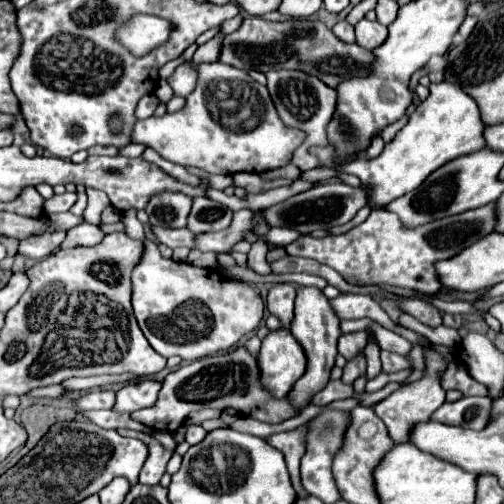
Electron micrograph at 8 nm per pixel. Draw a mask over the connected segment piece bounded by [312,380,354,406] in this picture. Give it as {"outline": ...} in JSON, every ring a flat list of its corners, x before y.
{"outline":[[330,380,326,384,326,388,316,394,316,398,312,398,312,404,318,404,318,406,328,406,330,402,334,400,340,400,340,398,350,398,354,396,354,390,350,384,344,384,342,380]]}

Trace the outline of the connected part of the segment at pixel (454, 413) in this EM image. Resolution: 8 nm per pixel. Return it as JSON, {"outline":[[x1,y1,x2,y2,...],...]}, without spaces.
{"outline":[[464,396,456,402,444,402,432,418,450,426,464,426,470,430,482,430,488,424,492,400,488,396]]}

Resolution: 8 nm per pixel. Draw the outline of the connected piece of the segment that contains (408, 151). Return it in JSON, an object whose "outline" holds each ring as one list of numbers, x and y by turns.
{"outline":[[448,82,430,84,430,96,418,104,416,112,410,114,408,124,396,134,392,142,384,146,378,158,358,158,336,169,318,167,303,171,300,179,317,182,335,178,340,172,348,172,360,178,368,204,386,206,390,200,416,190,434,170,446,162,484,148,482,130,484,124,480,122,478,106,472,98,468,98,468,94]]}

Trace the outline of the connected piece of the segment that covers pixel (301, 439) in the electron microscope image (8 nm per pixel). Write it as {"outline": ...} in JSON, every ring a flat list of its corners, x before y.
{"outline":[[302,424,300,428,274,434,274,436,268,438,268,442,284,454,286,464,288,464,288,472,290,472,290,478,292,478,292,484,298,490,300,498,306,496,306,490,300,484,300,472,298,472,300,458,306,452,306,434,308,434,308,424]]}

